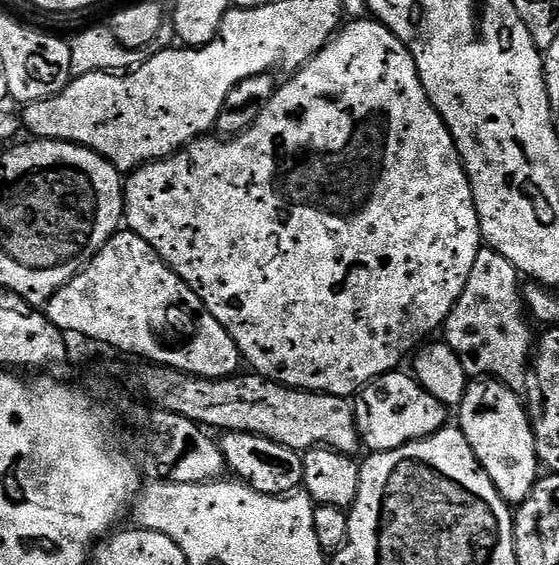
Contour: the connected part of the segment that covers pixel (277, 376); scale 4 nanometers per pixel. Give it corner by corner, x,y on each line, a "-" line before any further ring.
369,16
346,21
310,62
286,78
251,128
226,138
196,138
171,157
132,171
123,182
123,222
151,244
153,251
203,300
207,312
227,328
252,373
281,386
349,398
379,376
394,373
409,353
408,358
444,327
451,308
463,296
475,256
483,248
481,225
457,142
431,104
411,52
383,23

